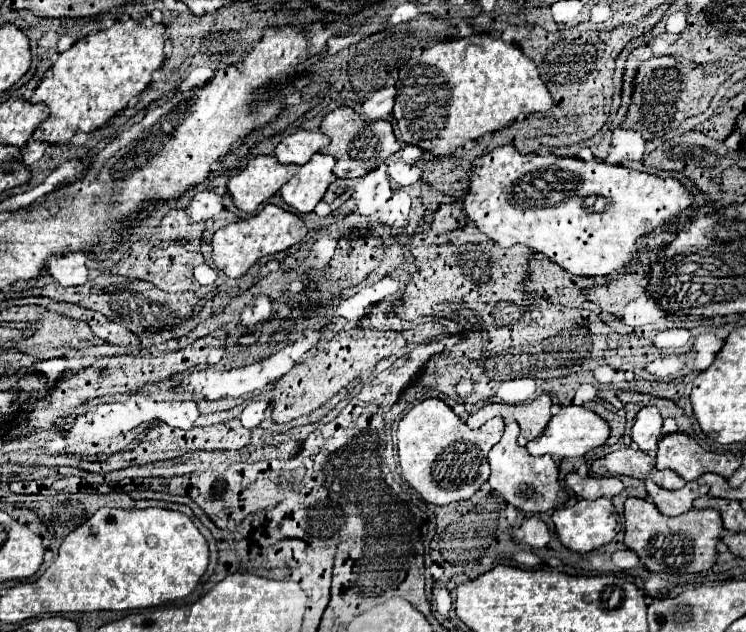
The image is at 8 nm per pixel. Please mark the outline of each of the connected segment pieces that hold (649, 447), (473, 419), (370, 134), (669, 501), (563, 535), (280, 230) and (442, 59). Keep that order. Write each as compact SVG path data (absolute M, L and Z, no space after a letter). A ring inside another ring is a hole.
M643 407L633 423L631 429L631 437L637 443L637 447L645 453L655 453L657 449L657 441L661 439L661 415L657 407Z
M543 393L535 401L525 403L525 405L499 405L499 403L483 405L479 411L475 411L467 419L467 425L471 429L477 429L485 421L489 421L491 415L501 415L505 421L507 419L517 421L521 427L519 443L525 445L527 441L535 439L545 429L545 425L549 423L549 419L551 419L551 397Z
M337 107L335 111L331 111L323 119L321 131L331 139L331 143L323 149L323 153L333 155L337 159L333 173L341 179L343 177L353 179L369 173L371 169L379 167L389 155L397 153L401 147L395 139L395 133L389 121L363 121L359 113L355 113L351 107Z
M645 481L645 485L647 485L649 499L657 505L657 509L663 515L681 515L691 509L693 499L703 497L707 493L707 487L697 485L697 481L691 481L683 489L677 489L677 491L667 491L655 485L653 481Z
M599 497L595 501L577 501L573 507L561 507L561 509L555 509L555 513L551 515L553 523L555 523L555 529L557 529L557 535L561 539L561 543L571 549L571 551L577 551L577 553L587 553L587 551L593 551L605 543L609 543L617 531L617 511L613 507L613 503L605 497Z
M267 203L253 217L241 219L237 223L231 223L231 225L221 227L219 231L215 231L213 241L211 241L213 243L213 263L227 277L241 277L243 273L249 271L249 267L257 259L279 253L279 251L285 251L291 245L303 241L305 235L307 235L307 227L305 227L305 223L299 215L283 211L281 207Z
M471 35L455 41L437 41L433 47L423 49L421 55L411 57L405 63L397 81L393 117L397 119L405 143L417 145L433 155L453 155L453 151L467 139L477 139L485 133L503 129L505 123L515 121L521 113L543 113L551 105L553 99L537 73L537 65L523 55L517 45L505 43L501 37L491 39L489 35Z

